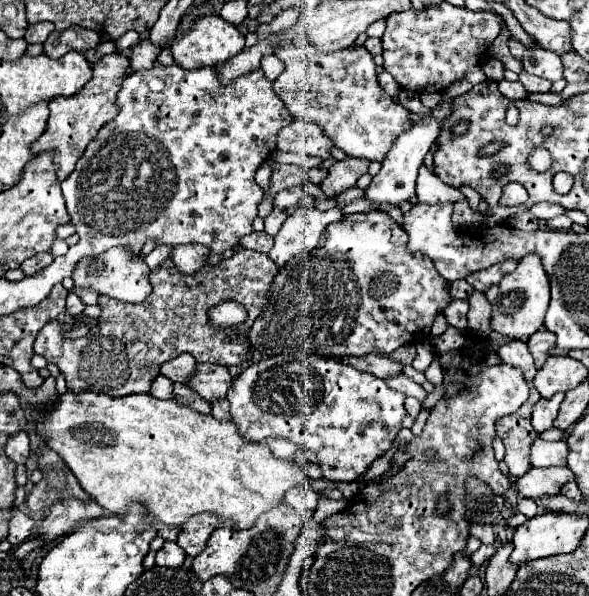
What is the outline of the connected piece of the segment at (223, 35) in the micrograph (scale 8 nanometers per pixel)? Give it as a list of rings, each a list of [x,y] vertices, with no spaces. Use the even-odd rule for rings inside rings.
[[[202,16],[198,24],[194,24],[194,28],[188,34],[178,38],[178,42],[170,50],[176,64],[186,70],[196,70],[204,66],[220,66],[244,50],[244,36],[236,30],[234,24],[222,20],[220,16]]]

